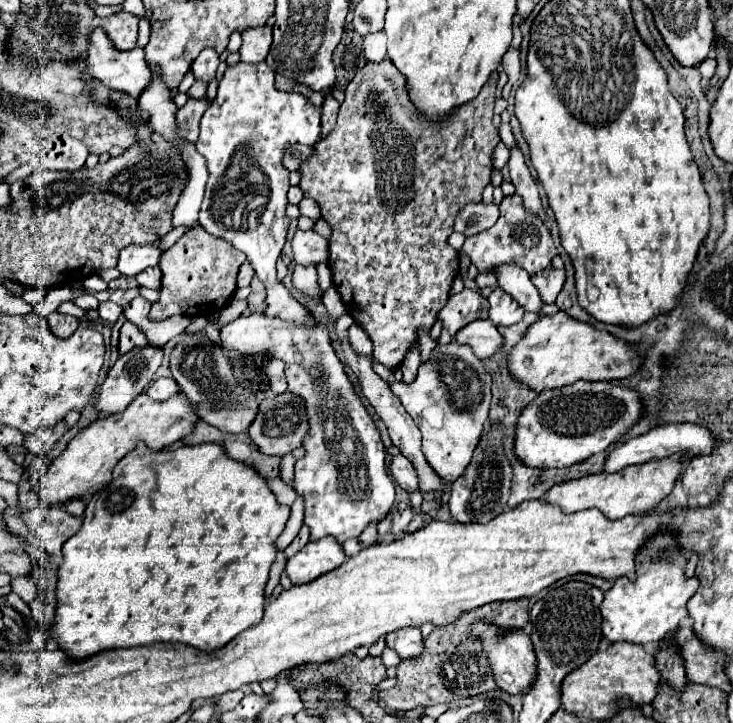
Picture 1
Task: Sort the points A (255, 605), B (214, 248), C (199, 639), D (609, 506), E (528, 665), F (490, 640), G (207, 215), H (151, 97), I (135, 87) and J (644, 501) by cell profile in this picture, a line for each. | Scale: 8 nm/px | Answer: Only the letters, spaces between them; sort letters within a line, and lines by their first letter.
A C
B
D J
E F
G
H
I

